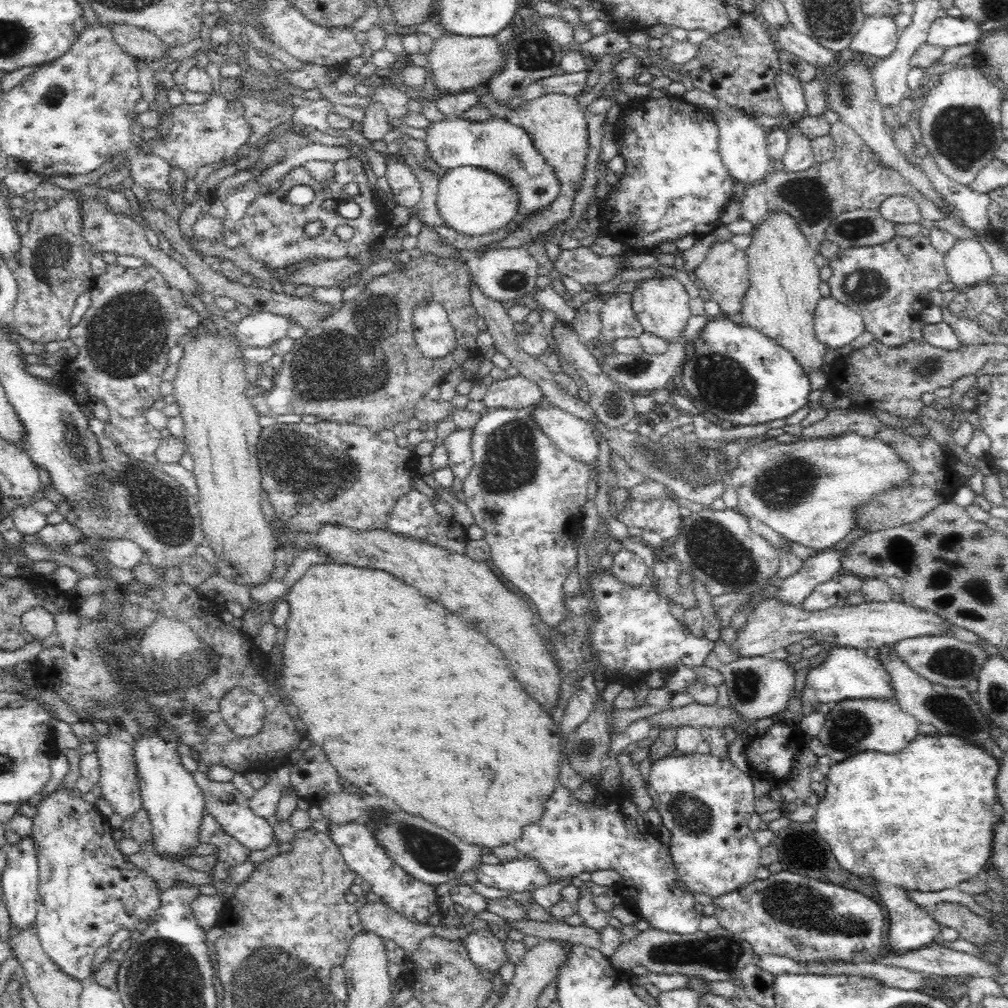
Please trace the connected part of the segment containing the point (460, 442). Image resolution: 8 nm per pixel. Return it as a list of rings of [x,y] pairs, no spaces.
[[[456,428],[442,444],[448,449],[448,468],[454,471],[455,478],[462,481],[473,467],[471,436],[471,429]]]

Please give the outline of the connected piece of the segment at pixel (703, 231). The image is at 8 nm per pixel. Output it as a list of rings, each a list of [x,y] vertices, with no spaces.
[[[671,94],[657,99],[632,99],[622,107],[614,127],[618,155],[626,159],[626,168],[619,175],[619,185],[610,185],[612,190],[601,200],[599,216],[604,234],[624,243],[627,251],[650,253],[662,242],[674,246],[675,238],[680,235],[701,237],[721,226],[722,213],[734,194],[734,181],[719,153],[717,124],[706,109]]]

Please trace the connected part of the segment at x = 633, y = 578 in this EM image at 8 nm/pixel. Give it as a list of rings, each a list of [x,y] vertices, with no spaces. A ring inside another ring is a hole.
[[[620,550],[612,555],[612,566],[607,569],[620,582],[629,584],[634,587],[642,586],[648,582],[646,574],[648,574],[648,567],[636,554],[630,550]]]

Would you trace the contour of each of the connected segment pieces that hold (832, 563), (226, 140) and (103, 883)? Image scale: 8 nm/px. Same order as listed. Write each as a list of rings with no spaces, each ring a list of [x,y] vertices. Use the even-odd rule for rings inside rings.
[[[826,549],[825,552],[818,552],[816,556],[803,560],[800,570],[780,582],[776,601],[802,605],[816,586],[836,579],[841,572],[842,559],[846,552],[846,549]]]
[[[208,62],[205,70],[212,78],[213,95],[199,104],[180,103],[171,108],[172,128],[166,136],[148,139],[146,153],[167,160],[172,167],[178,167],[193,178],[199,168],[214,164],[220,160],[234,157],[242,146],[246,146],[250,136],[250,123],[244,116],[244,105],[238,98],[228,101],[220,92],[220,64]]]
[[[64,788],[45,796],[38,802],[38,814],[32,821],[31,835],[36,843],[39,868],[36,932],[44,951],[61,971],[80,983],[92,982],[91,962],[100,946],[108,944],[120,928],[143,931],[150,926],[161,904],[161,883],[151,880],[146,872],[126,859],[112,837],[114,829],[109,824],[109,818],[97,811],[94,801],[77,788]]]

